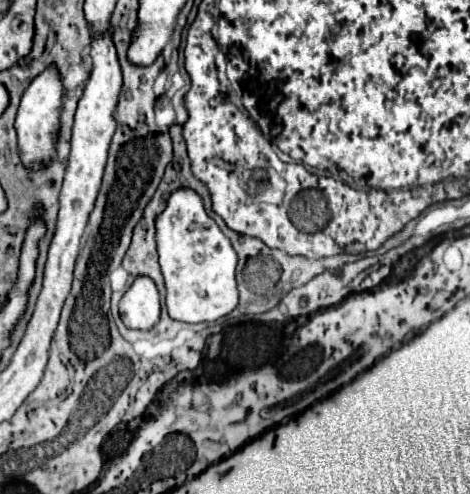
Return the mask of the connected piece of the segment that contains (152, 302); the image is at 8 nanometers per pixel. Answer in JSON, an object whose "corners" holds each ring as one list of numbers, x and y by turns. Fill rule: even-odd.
{"corners":[[137,277,119,303,121,321,129,329,147,331,159,323,159,293,149,277]]}

